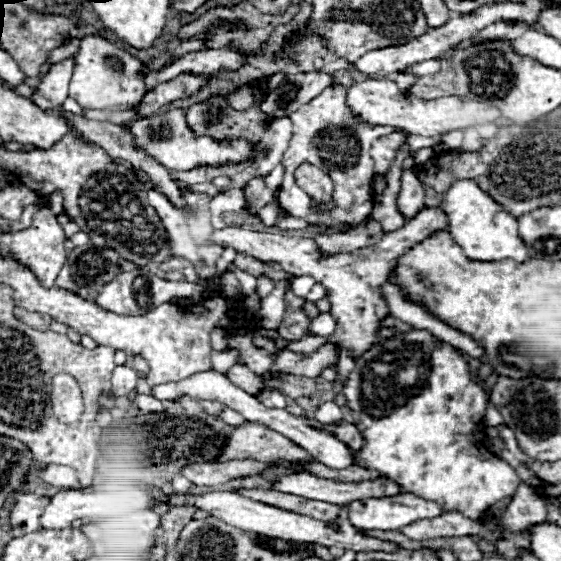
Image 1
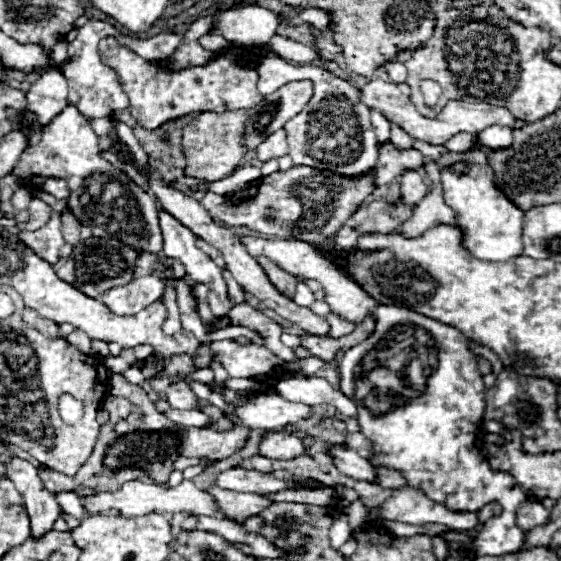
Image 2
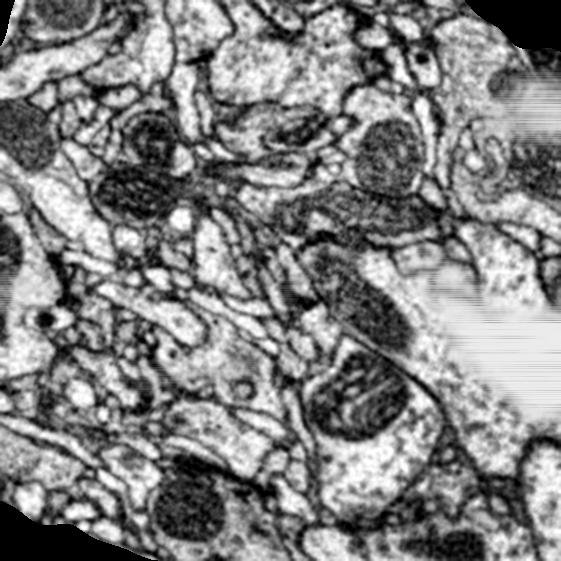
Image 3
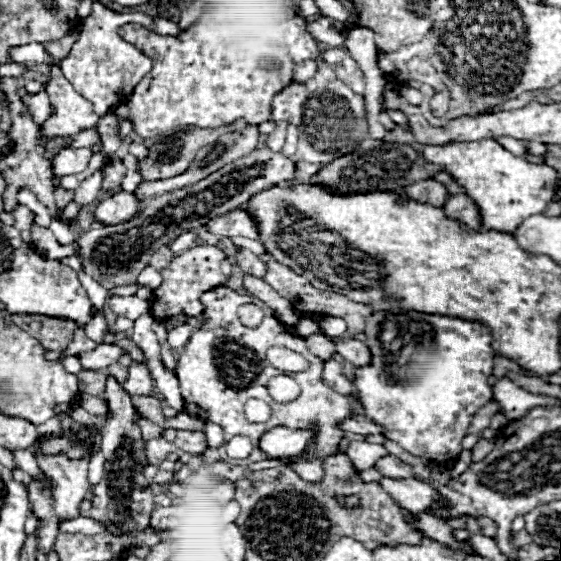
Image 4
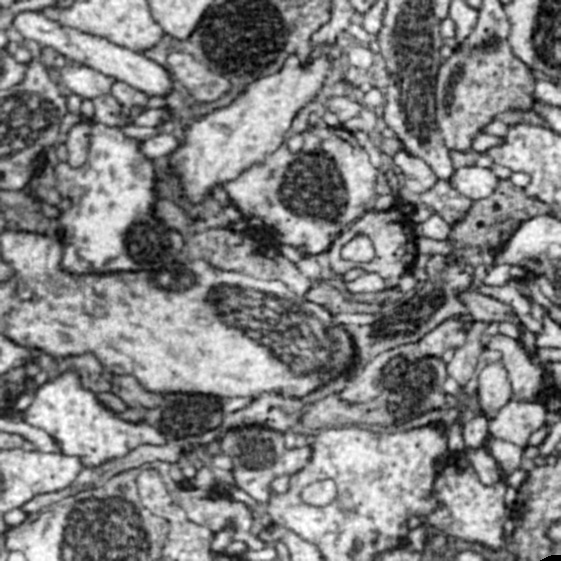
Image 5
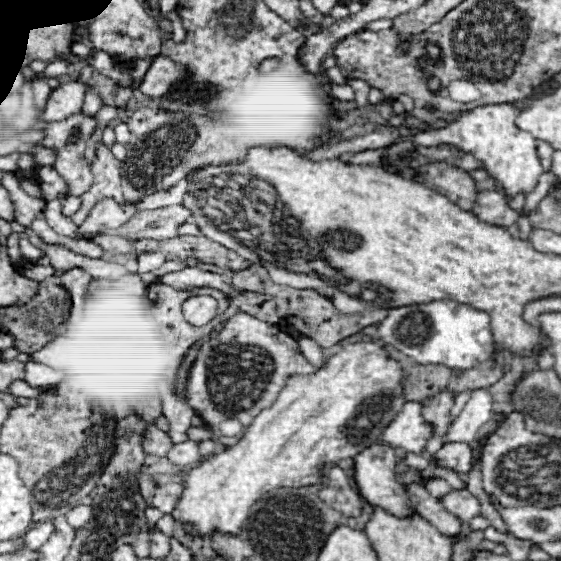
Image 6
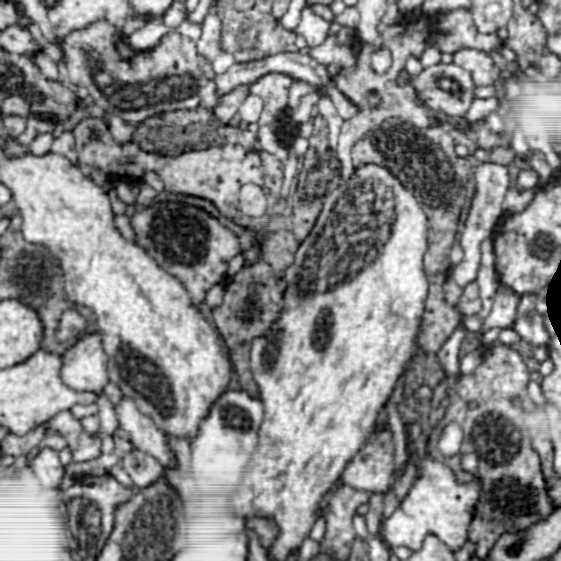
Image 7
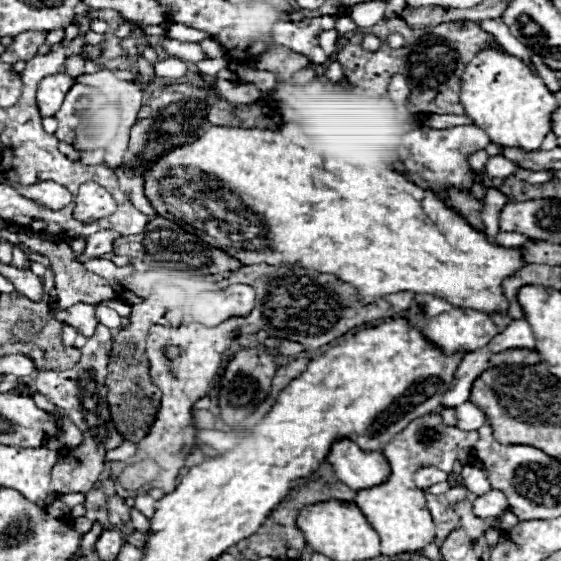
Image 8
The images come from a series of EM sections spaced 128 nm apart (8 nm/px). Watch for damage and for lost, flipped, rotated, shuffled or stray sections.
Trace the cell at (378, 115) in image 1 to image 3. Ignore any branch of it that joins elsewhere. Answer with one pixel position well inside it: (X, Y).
(514, 206)

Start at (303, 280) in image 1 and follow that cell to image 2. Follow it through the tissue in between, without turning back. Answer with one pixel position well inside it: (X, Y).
(303, 297)

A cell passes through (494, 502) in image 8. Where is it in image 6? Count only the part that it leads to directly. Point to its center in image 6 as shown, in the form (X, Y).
(465, 505)

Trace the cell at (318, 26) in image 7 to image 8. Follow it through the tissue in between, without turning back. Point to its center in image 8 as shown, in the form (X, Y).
(26, 283)

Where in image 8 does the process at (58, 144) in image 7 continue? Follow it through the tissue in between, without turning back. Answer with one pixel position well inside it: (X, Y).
(144, 503)

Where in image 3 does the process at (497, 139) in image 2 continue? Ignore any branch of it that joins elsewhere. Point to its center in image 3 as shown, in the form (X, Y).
(549, 247)

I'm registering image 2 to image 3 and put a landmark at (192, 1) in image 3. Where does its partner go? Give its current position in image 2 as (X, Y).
(89, 59)

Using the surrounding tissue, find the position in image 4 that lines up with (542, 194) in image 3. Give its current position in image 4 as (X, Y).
(487, 98)

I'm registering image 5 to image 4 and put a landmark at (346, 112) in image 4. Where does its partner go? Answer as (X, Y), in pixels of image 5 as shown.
(237, 456)

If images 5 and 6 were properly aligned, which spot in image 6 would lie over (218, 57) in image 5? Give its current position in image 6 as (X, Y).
(315, 510)

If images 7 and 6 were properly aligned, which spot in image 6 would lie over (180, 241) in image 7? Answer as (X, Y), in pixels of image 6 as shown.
(245, 382)

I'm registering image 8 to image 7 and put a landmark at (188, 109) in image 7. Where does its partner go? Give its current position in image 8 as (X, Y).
(113, 379)

